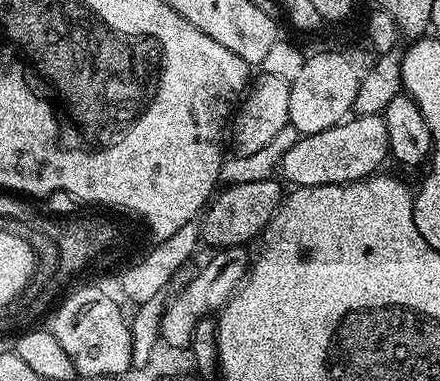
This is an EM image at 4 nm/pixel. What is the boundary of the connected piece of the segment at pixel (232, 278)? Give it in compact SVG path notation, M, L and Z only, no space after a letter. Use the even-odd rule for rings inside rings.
M239 246L215 251L215 256L186 285L175 296L169 297L161 316L161 341L171 346L191 346L196 324L205 316L214 316L221 312L222 307L234 297L234 293L246 279L246 273L252 263L251 253L246 253L246 250L245 247Z

